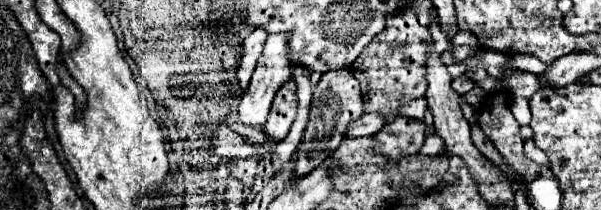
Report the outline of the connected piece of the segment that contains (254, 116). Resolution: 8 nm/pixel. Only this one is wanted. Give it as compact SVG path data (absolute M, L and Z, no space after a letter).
M271 34L265 42L263 54L257 60L257 68L253 72L247 94L243 94L239 104L239 120L247 126L261 126L267 120L267 110L271 110L271 98L275 98L275 90L283 86L291 78L291 62L287 62L287 34Z

